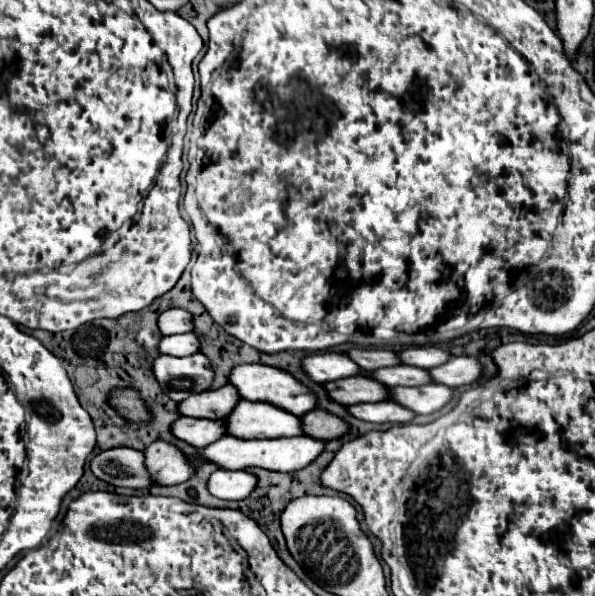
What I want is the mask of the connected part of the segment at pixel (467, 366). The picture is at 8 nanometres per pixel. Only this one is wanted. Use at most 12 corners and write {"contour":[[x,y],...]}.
{"contour":[[453,357],[429,369],[437,385],[475,383],[483,365],[475,357]]}

